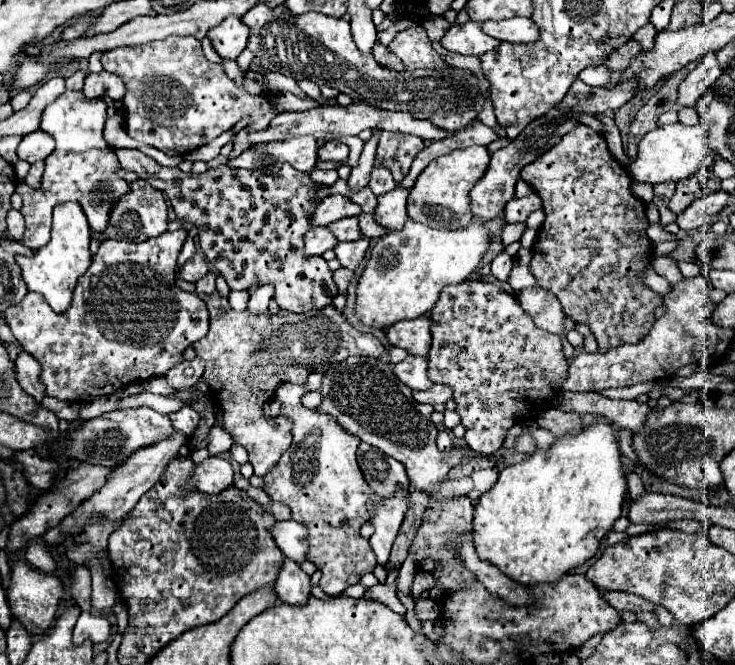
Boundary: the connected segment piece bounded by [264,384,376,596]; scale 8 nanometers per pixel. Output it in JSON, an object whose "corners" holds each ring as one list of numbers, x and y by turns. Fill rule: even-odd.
{"corners":[[282,384,276,390,280,414,294,422,292,446,280,458,278,466,264,476,264,490,274,502,282,502,292,510,292,518,306,524,310,530,310,550,306,558,322,570,320,586,326,594,342,594,348,586,358,584,360,576,372,572,376,556,360,536,362,524,368,520,366,502,376,494,366,486,366,480,356,462,360,440,346,432,330,414,306,408,302,396,308,390,300,384]]}

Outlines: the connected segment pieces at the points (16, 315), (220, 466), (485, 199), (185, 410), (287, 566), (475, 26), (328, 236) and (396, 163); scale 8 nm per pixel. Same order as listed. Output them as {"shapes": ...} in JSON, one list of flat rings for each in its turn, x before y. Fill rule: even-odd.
{"shapes":[[[176,230,164,232,146,242,104,240,92,258,90,268,78,280,72,304,66,312,54,312,42,294,36,292,28,292,20,304,14,304,10,310,6,310,4,316,16,340,42,366,40,382,46,386,48,396,72,404,86,402,94,396,110,396,128,384,164,376,182,360,182,352,208,332,206,302,196,292,184,292,174,282,176,258,186,236,186,230]],[[210,456,196,466,190,486,204,494,218,494,234,484,234,468,230,460,220,456]],[[556,104,552,110,548,110,544,116,536,118,534,122,530,122,522,134,518,134,516,140,512,140,506,148,500,148,492,154,490,166,486,170,486,174,476,182,476,186,470,192,470,208,474,214,478,214,480,218,492,220,498,214,504,212,504,206,514,198,514,186,516,180,520,176,520,170,534,162,536,158,540,158,544,152,548,152,552,146,556,146,564,134,568,134,570,130,574,130,580,124,580,114,574,110,564,110,560,108,560,104]],[[182,404,182,408,178,412,172,412,168,416,172,420,174,430,180,430,180,432,184,432,188,436,194,432,194,428,200,422,200,414,192,406,188,406,188,404]],[[284,558,282,570,276,578,276,594,284,604,304,606,310,598,310,576,294,560]],[[468,20,464,24,454,24,444,38,440,40,444,44,446,50,456,52,456,54,470,54,470,56,480,56,488,50,494,50,496,46,500,46,502,42,488,36,482,30,480,22]],[[316,226,306,234,306,252,308,254,322,256,326,250,332,250,336,244,338,244,338,240,326,226]],[[384,132,378,142,378,152,376,152,376,166,390,168,396,184,400,184,416,154,424,148,422,138,404,134,404,132]]]}

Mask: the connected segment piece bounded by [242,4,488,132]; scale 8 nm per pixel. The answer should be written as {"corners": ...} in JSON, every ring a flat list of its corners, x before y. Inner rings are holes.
{"corners":[[258,4,244,16,250,28,248,50,260,60,260,64,272,72,292,76,296,82,310,80,318,86,338,88,342,94,352,96,354,102,378,104,384,110,408,112,418,120,430,120,434,126,446,132,454,132,474,120,488,94,478,92,478,80,470,70,450,68,446,70,446,92,438,92,438,76,430,78,426,70,392,72,376,64,376,60,362,58,358,46,352,40,350,22,344,18,330,18,318,12,292,14,286,4,270,8],[430,82,434,88,430,90]]}

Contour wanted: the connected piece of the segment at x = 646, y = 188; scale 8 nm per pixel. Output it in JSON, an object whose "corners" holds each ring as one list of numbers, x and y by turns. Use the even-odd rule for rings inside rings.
{"corners":[[633,181,631,184,633,194,644,203,649,203,653,198,653,186,648,183]]}

